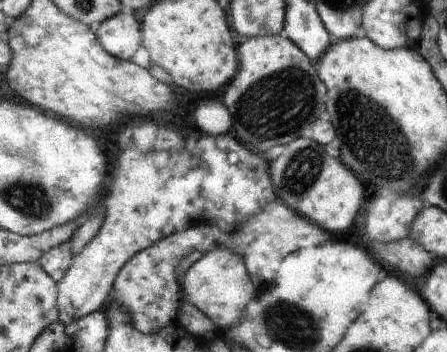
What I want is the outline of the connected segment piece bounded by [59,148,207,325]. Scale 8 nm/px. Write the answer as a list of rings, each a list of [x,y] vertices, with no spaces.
[[[131,148],[116,152],[100,230],[78,255],[73,255],[64,278],[59,280],[59,313],[64,325],[103,310],[121,266],[135,254],[174,232],[205,222],[205,200],[200,188],[206,173],[202,158],[184,148],[168,152]]]

